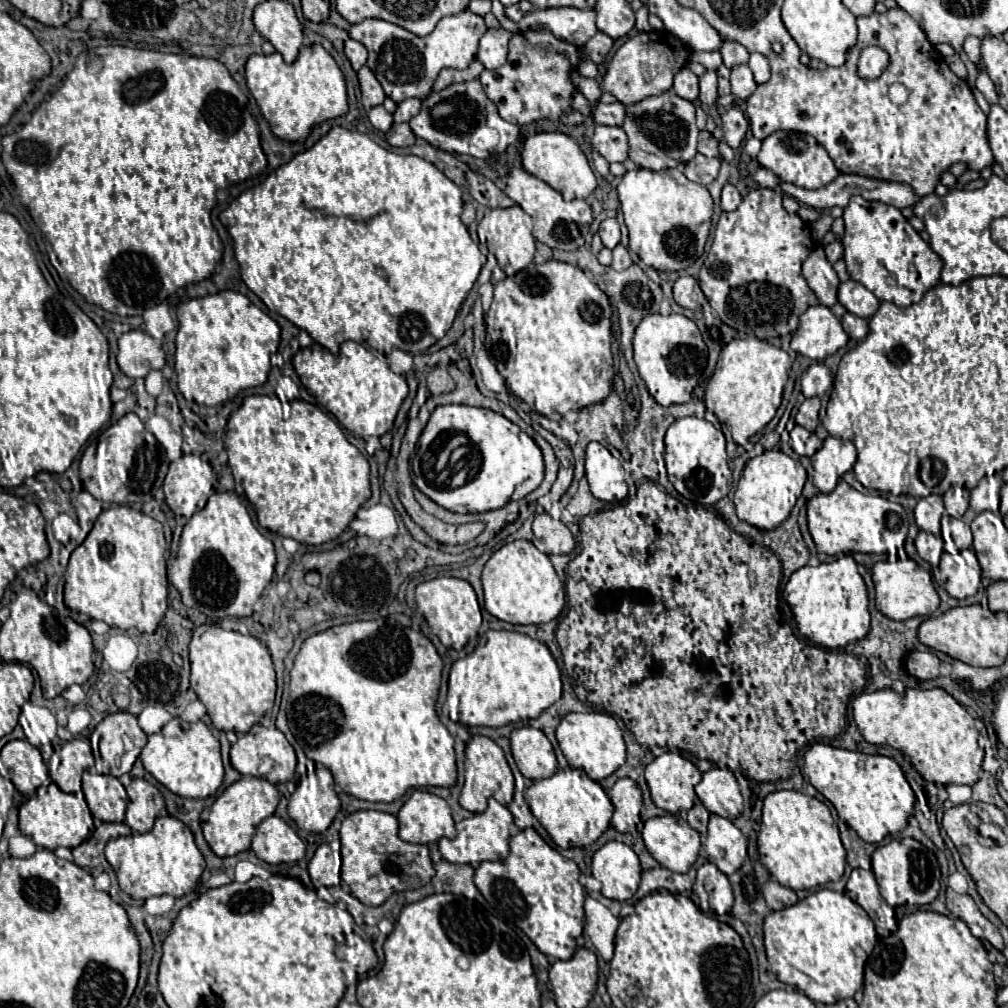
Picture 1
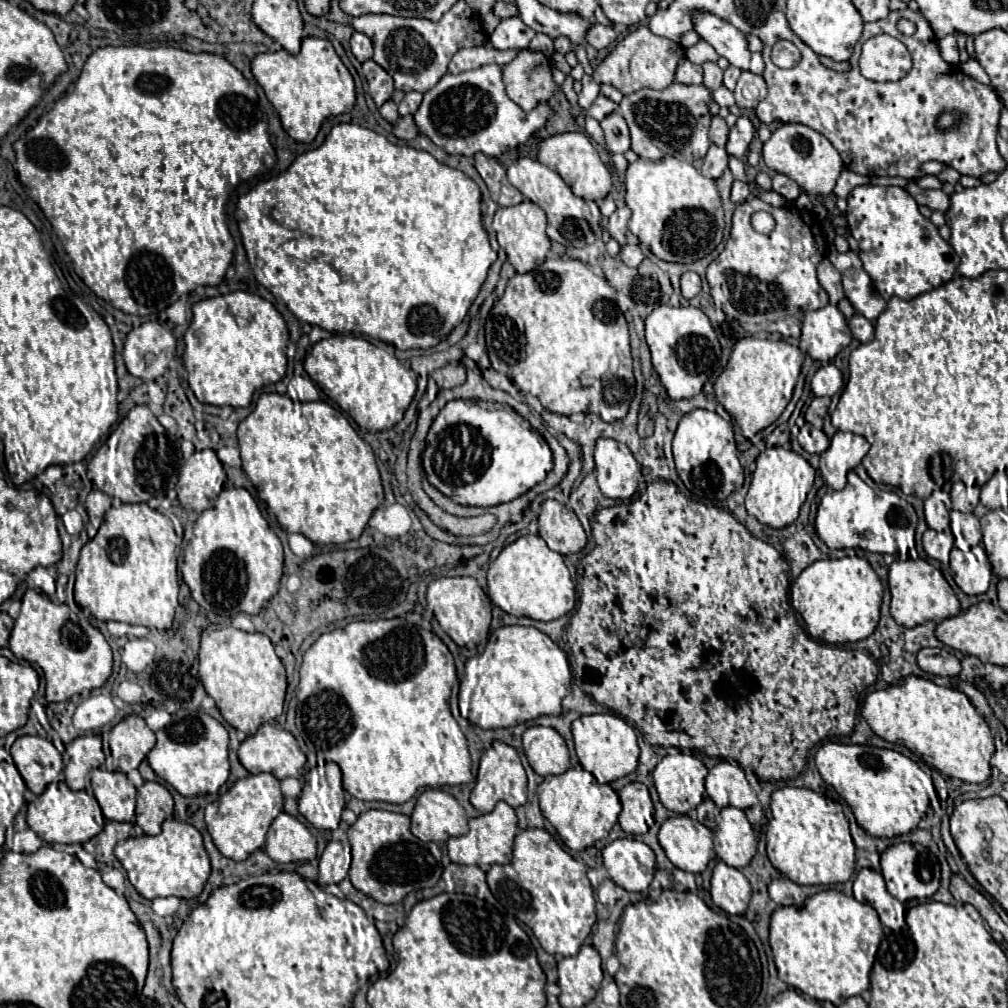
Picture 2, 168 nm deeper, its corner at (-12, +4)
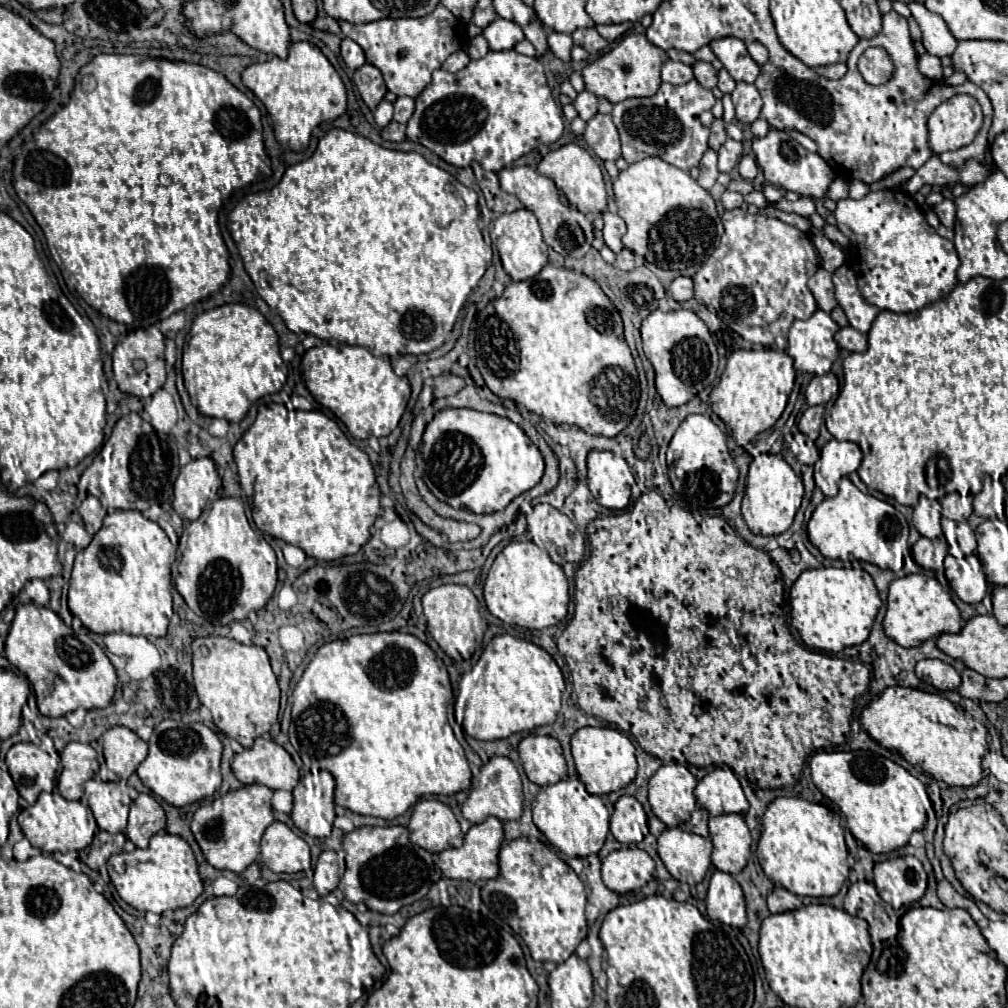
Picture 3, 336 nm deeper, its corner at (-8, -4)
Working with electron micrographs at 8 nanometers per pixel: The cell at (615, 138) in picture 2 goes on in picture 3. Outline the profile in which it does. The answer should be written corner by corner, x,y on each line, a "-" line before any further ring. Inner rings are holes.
598,112
596,116
592,116
586,122
586,130
582,136
600,160
620,158
620,154
622,154
620,152
620,138
618,138
618,130
614,128
610,114

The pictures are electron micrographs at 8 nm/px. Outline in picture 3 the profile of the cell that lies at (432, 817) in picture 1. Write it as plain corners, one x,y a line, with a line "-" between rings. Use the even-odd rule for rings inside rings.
438,800
418,802
412,812
408,830
410,830
410,842
428,852
458,848
464,842
464,834
450,806

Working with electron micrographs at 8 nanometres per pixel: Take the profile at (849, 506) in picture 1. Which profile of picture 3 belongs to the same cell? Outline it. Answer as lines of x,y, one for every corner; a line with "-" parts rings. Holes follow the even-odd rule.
842,478
838,486
838,496
824,498
812,512
812,518
808,522
808,538
828,560
842,560
842,562
860,560
860,562
876,564
880,568
900,570
904,566
904,552
908,550
908,544
906,544
908,524
906,524
906,518
892,504
860,492
848,478

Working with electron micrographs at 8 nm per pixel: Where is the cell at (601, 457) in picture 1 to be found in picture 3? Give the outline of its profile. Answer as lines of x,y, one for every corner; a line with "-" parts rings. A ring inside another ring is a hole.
590,452
588,462
588,488
596,502
610,510
626,508
634,476
626,460
614,452

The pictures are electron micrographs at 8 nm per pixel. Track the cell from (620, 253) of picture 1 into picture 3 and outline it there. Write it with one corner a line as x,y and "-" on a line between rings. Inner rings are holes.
624,248
620,254
616,254
616,266
620,270
634,270
634,254
628,248

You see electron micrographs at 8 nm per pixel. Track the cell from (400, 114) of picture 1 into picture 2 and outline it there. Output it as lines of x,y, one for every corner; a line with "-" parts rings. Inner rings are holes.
408,92
404,96
404,100
400,102
398,110
400,110
400,116
406,116
406,114
414,114
418,110
418,106
422,104
422,94
420,92

